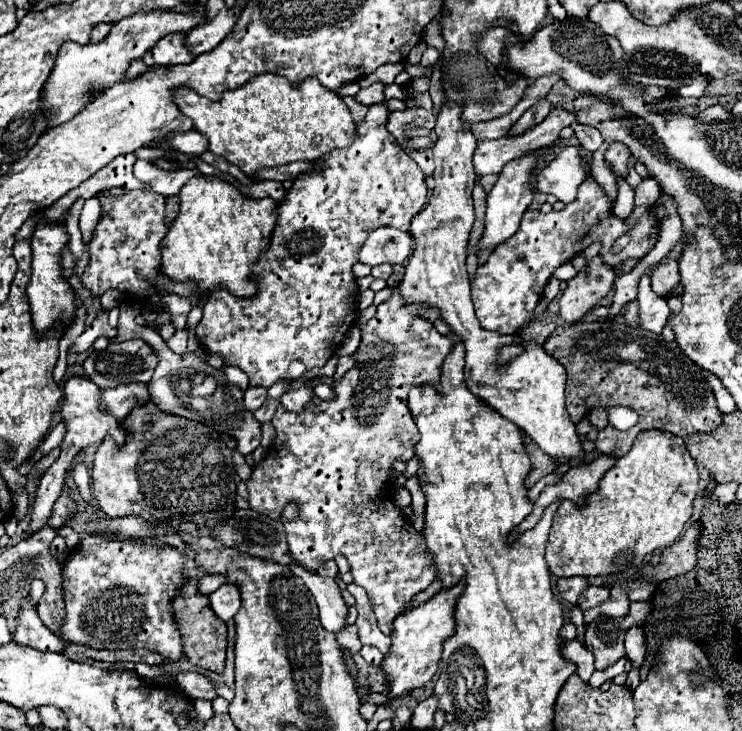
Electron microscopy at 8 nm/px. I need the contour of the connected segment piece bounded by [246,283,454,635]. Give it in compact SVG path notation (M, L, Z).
M396 283L396 285L392 287L390 299L386 299L384 303L378 305L376 317L370 319L370 321L364 325L364 329L362 329L362 343L360 343L360 347L358 347L358 351L356 351L356 367L350 369L342 379L334 381L332 389L336 391L336 399L332 399L332 401L322 401L322 399L316 399L316 397L314 397L314 399L310 401L310 405L306 405L304 411L300 411L300 413L282 411L282 407L278 407L276 413L274 413L274 419L272 419L272 425L274 425L274 429L276 429L276 437L274 437L272 445L268 447L266 459L264 459L258 467L254 467L250 479L246 481L250 507L252 507L254 511L258 511L258 513L268 515L270 519L278 519L280 513L282 513L282 507L284 507L286 503L290 503L290 501L294 501L294 503L300 505L300 515L298 515L294 521L284 523L284 531L286 531L286 539L288 539L290 555L292 555L300 565L308 567L310 571L316 571L322 563L334 559L336 555L344 555L344 557L348 559L348 563L350 563L350 573L352 573L352 577L354 577L354 583L366 589L368 599L370 599L370 605L372 605L372 609L374 609L374 613L376 613L378 627L380 627L380 631L384 631L386 635L388 635L388 631L392 629L392 621L396 619L396 615L402 613L404 605L406 605L418 591L426 589L426 587L434 581L434 577L436 577L434 561L432 561L430 555L426 555L424 537L422 537L420 531L416 531L416 529L408 523L408 519L406 519L404 515L402 515L402 519L400 519L398 507L396 507L394 501L392 501L390 479L388 479L388 471L392 469L392 461L394 461L394 459L402 459L402 461L412 459L412 457L414 457L414 445L416 445L418 439L420 439L418 427L416 427L416 423L414 423L414 419L412 419L412 415L410 415L410 411L408 411L408 405L406 405L410 385L416 385L416 383L438 383L440 365L442 365L444 357L448 355L448 351L450 351L450 347L452 347L452 343L454 343L452 337L440 335L440 333L434 329L434 325L432 325L430 319L422 317L424 311L428 311L428 305L426 305L426 303L408 303L408 301L402 297L402 293L400 293L400 283Z

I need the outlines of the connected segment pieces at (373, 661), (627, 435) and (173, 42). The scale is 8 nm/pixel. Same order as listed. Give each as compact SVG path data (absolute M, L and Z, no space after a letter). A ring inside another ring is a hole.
M362 647L362 649L360 649L360 655L362 655L364 661L370 663L370 665L380 665L380 659L384 657L380 651L376 651L376 647Z
M580 321L556 327L546 339L544 349L566 369L566 409L574 423L594 407L626 405L640 415L640 421L628 431L618 431L608 424L598 433L596 449L604 455L624 457L636 435L648 429L670 431L684 437L692 431L712 431L720 425L722 413L716 407L712 389L698 373L700 367L692 363L676 343L664 341L662 335L616 321ZM670 387L680 387L680 397L672 393Z
M166 35L152 47L152 57L156 65L184 65L194 57L184 47L184 35Z

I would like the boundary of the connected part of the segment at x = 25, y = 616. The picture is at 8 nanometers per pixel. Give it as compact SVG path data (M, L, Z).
M28 599L22 601L14 641L38 651L62 651L62 641L48 631L36 613L36 607Z

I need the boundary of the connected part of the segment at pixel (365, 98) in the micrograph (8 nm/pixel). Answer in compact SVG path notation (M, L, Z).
M376 81L376 83L372 83L370 87L360 89L358 95L356 95L356 99L358 99L360 103L368 105L368 107L370 107L370 105L376 105L376 103L382 103L382 101L384 101L384 83Z

